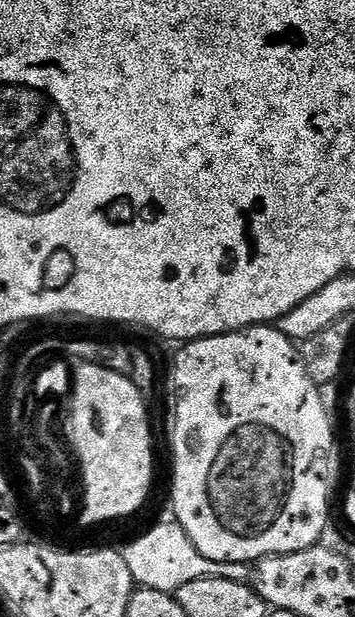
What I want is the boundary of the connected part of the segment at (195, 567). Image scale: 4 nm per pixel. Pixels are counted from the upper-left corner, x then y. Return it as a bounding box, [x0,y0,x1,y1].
[123,524,250,591]

